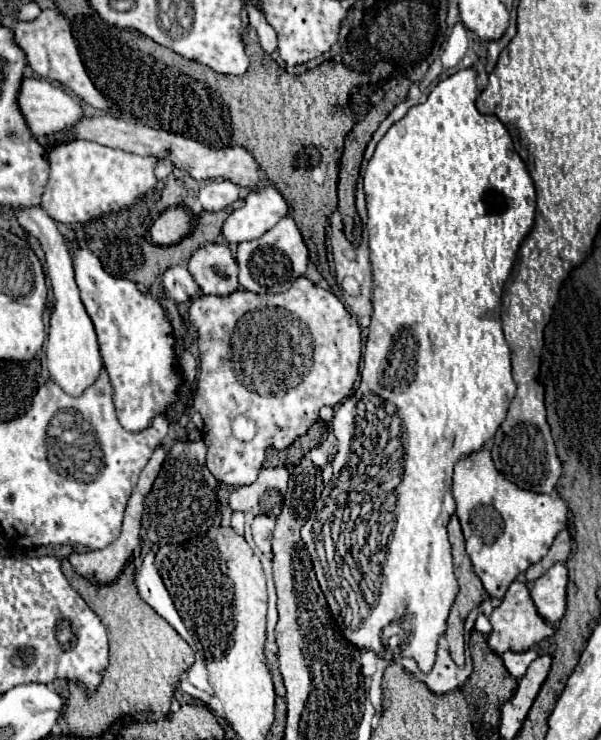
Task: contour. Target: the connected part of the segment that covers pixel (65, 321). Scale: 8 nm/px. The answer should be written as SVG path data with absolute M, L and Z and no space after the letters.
M29 207L23 211L17 211L17 219L19 219L19 225L27 233L31 233L39 239L41 249L45 251L47 275L51 279L51 287L53 287L53 295L55 295L55 305L53 305L53 313L51 313L51 321L49 321L47 349L45 349L49 373L59 383L59 387L63 387L63 391L67 391L69 395L81 395L91 383L95 383L103 361L101 361L93 321L91 321L89 313L85 311L85 305L79 297L67 243L65 243L63 235L57 231L57 223L41 207Z

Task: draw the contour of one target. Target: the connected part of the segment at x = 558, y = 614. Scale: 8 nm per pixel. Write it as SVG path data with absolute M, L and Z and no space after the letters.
M557 563L543 577L539 577L531 589L531 599L537 607L537 613L545 623L557 625L565 613L565 595L567 595L567 567Z

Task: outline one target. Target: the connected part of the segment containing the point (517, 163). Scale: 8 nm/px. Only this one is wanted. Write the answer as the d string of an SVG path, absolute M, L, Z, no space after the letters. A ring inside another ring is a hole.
M467 67L439 81L435 89L429 93L425 103L413 105L401 121L391 125L385 137L377 143L377 149L371 161L367 163L367 169L363 175L363 191L365 191L367 211L369 211L367 227L369 227L369 249L371 249L371 265L373 265L373 315L371 315L365 355L363 355L361 385L349 399L345 399L345 403L341 403L341 407L335 411L335 417L333 417L333 431L339 441L339 451L331 463L333 477L335 477L335 481L331 479L331 483L335 483L335 491L339 491L339 487L345 487L345 493L367 493L367 497L371 497L371 503L387 503L389 509L395 505L395 525L391 531L391 539L389 539L389 547L387 547L387 555L385 555L385 563L381 571L381 591L379 591L377 605L373 607L371 615L361 621L359 629L353 631L346 627L345 637L361 649L373 649L385 661L397 661L401 655L413 657L419 663L421 671L431 671L435 663L437 639L445 633L447 615L459 591L457 579L453 575L451 545L447 539L447 523L449 523L449 517L455 513L453 497L451 497L453 465L457 463L459 457L481 449L495 435L515 395L515 381L511 377L509 345L503 337L499 309L501 309L503 285L511 273L521 241L525 239L527 231L531 231L531 223L535 215L533 179L523 159L519 157L519 153L513 149L513 141L505 125L495 115L483 115L477 111L475 79L477 79L477 71L473 67ZM403 439L407 439L405 463L403 463ZM403 615L411 615L411 629L393 629L395 639L389 639L389 637L383 639L385 635L383 627L387 627L391 619L403 619Z

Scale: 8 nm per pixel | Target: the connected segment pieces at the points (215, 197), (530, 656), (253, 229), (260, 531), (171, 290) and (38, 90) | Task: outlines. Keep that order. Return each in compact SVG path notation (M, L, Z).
M225 179L211 181L199 191L199 201L205 211L221 211L227 205L235 203L239 197L241 197L241 187Z
M527 649L527 651L521 651L521 653L505 651L505 653L501 655L501 659L503 659L507 671L509 671L515 679L523 677L525 671L527 671L527 667L531 665L531 661L535 661L537 657L539 657L539 653L537 653L535 649Z
M263 179L255 191L247 193L245 205L229 215L223 225L223 239L229 245L259 239L285 215L287 205L283 197L269 181Z
M255 515L253 523L251 523L251 531L253 531L253 539L255 545L263 551L263 553L271 553L271 539L273 539L273 529L275 529L275 521L267 515Z
M185 265L169 267L163 275L163 287L165 287L166 296L175 299L177 303L191 301L193 297L199 295L199 287L193 281L193 277Z
M23 79L21 91L19 91L19 107L27 123L31 123L31 131L35 131L35 135L51 135L59 131L69 131L85 117L83 107L79 105L77 99L73 99L61 87L45 79Z

